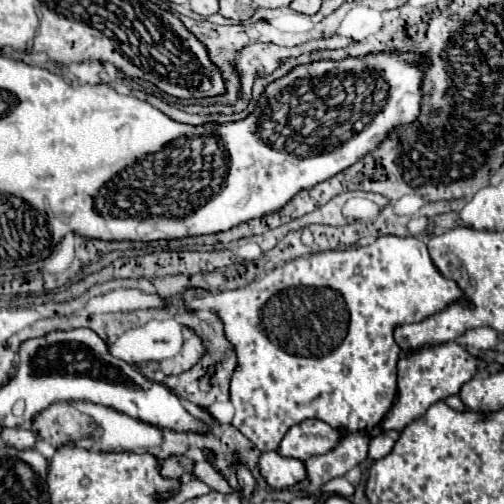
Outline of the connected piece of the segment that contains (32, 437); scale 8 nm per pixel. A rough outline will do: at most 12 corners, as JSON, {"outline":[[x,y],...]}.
{"outline":[[3,428],[1,440],[17,450],[35,448],[33,428]]}

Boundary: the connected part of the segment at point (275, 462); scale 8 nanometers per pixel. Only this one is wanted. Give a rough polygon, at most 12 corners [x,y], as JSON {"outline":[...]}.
{"outline":[[277,450],[259,456],[259,472],[271,488],[307,478],[305,462]]}

